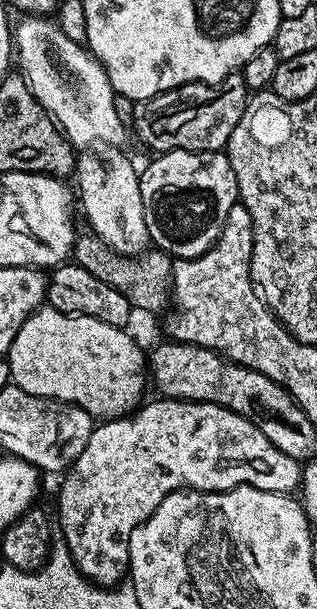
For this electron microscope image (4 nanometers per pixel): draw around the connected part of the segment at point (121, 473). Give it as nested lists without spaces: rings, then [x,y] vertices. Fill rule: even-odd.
[[[149,399],[147,402],[141,403],[131,414],[108,418],[103,422],[97,423],[90,434],[90,442],[86,442],[86,446],[82,446],[82,454],[78,454],[78,458],[71,468],[63,473],[62,479],[64,481],[60,484],[60,497],[56,500],[56,508],[60,511],[58,528],[59,531],[60,528],[64,531],[64,536],[62,536],[63,543],[67,544],[68,552],[71,553],[80,572],[87,580],[91,580],[93,584],[115,586],[125,579],[128,572],[130,534],[134,534],[136,527],[144,522],[146,518],[150,518],[150,514],[154,514],[158,502],[162,502],[162,498],[166,498],[171,492],[179,492],[181,490],[225,492],[231,488],[237,488],[239,484],[248,484],[258,490],[292,494],[300,487],[301,461],[290,458],[290,454],[282,454],[282,450],[278,450],[278,446],[274,446],[274,442],[270,442],[266,438],[266,434],[262,434],[262,430],[258,430],[258,426],[254,426],[246,418],[234,414],[229,408],[223,408],[217,404],[207,404],[201,400],[155,399],[152,401]]]

